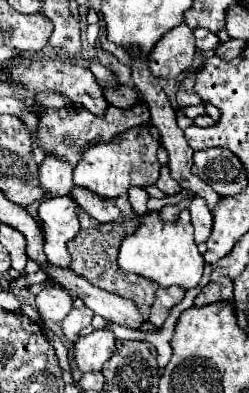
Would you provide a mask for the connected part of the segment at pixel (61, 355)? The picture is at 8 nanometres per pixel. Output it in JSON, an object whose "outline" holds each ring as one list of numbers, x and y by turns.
{"outline":[[45,329,44,333,49,342,53,345,56,351,59,365,63,370,71,372,68,349,63,345,60,338,57,337,51,330]]}

